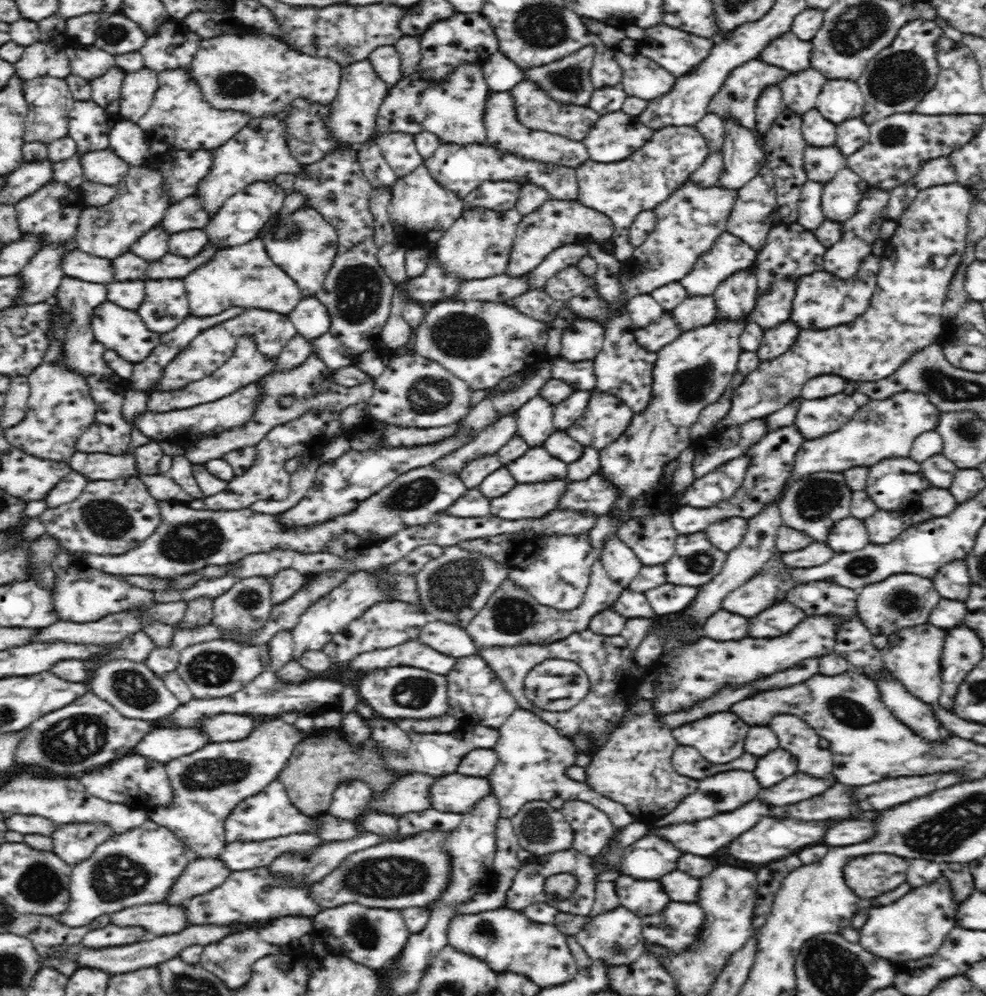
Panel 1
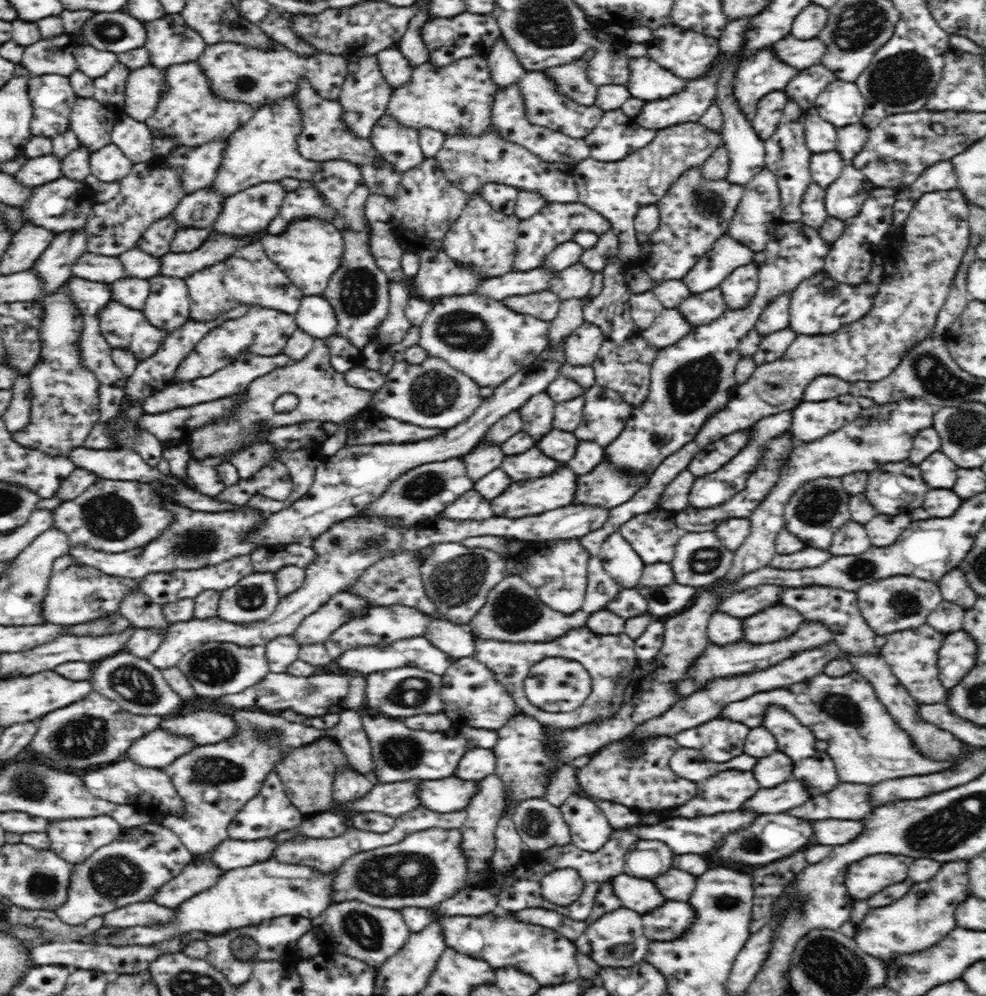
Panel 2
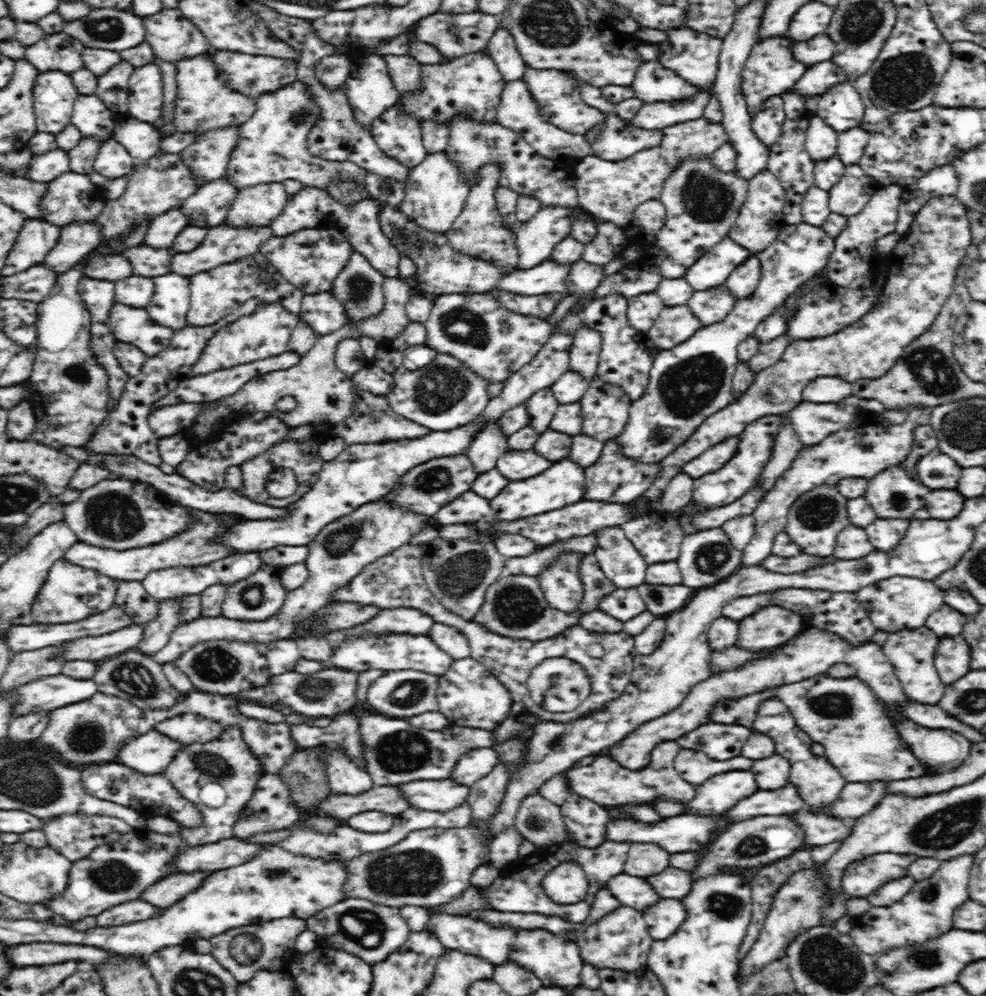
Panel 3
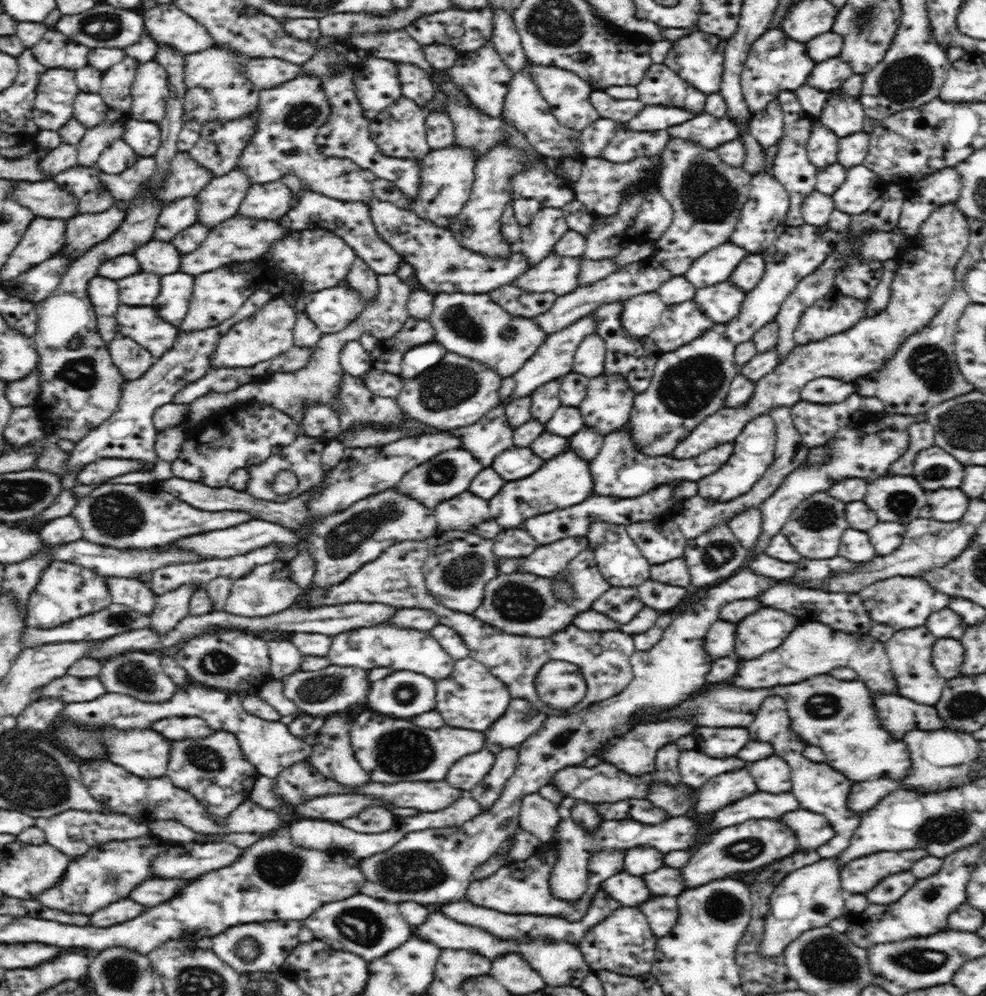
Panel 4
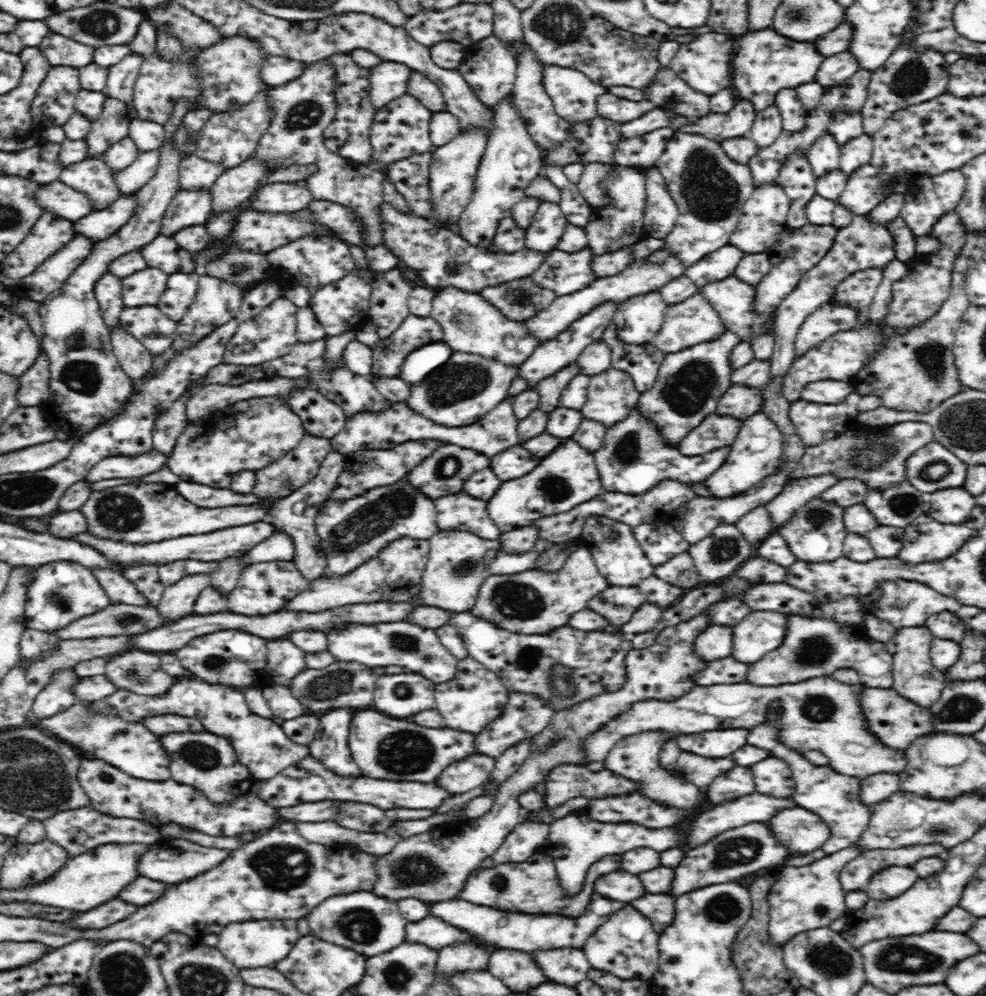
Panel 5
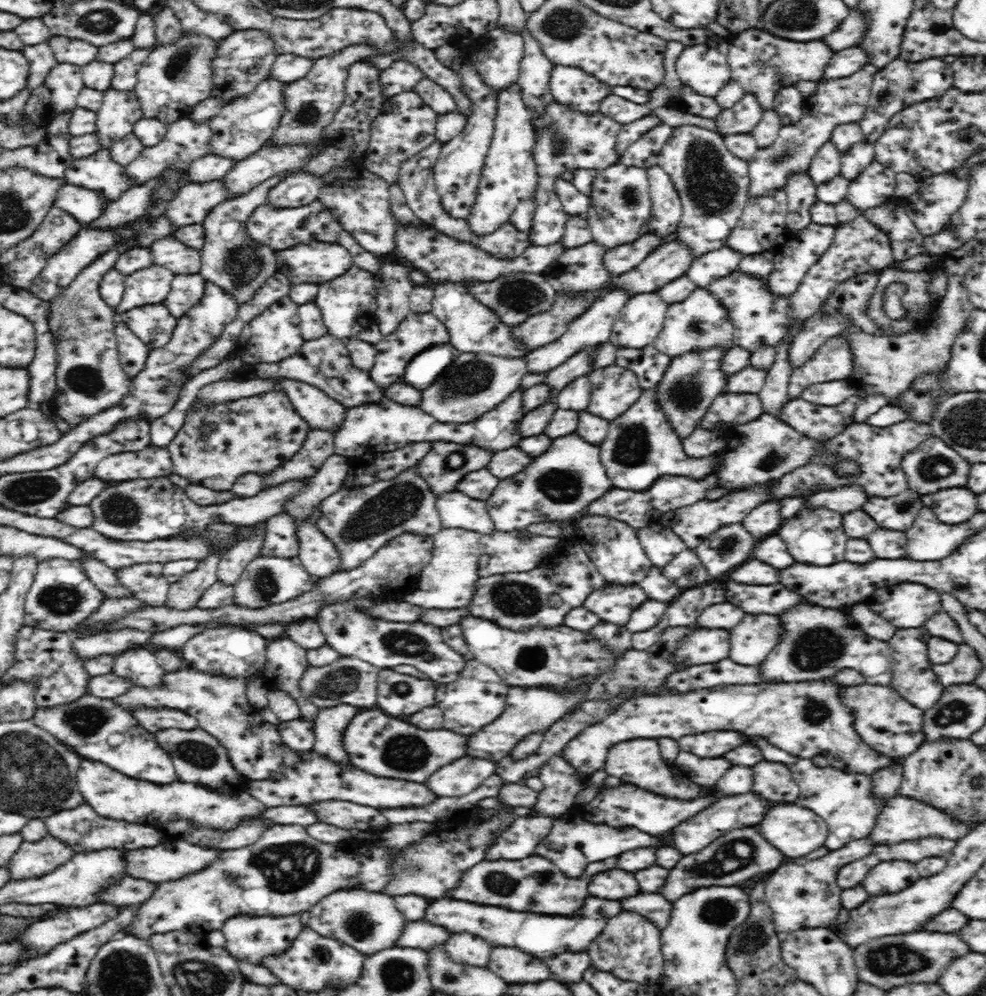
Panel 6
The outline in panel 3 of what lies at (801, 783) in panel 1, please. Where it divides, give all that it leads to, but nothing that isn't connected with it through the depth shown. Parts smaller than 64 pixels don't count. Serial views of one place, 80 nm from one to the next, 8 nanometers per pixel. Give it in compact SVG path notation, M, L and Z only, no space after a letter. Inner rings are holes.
M788 784L788 788L782 788L780 792L758 790L750 798L740 800L730 812L726 812L726 816L738 822L738 820L754 818L754 816L792 814L792 812L798 812L800 808L804 808L804 804L800 804L800 796L796 796L796 788Z

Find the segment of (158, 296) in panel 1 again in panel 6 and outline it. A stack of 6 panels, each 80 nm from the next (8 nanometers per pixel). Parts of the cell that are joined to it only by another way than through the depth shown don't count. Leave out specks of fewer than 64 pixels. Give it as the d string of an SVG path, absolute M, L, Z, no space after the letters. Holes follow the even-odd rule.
M200 273L176 275L172 281L171 292L161 304L166 305L172 316L180 319L200 304L204 292L207 291L207 283Z

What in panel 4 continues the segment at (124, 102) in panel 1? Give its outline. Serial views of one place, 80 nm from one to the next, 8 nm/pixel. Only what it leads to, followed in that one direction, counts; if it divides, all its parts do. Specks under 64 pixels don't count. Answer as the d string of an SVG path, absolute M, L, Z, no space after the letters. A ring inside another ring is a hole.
M155 60L141 64L132 82L132 118L149 123L160 122L166 115L170 91L171 78L167 76L167 69L163 65Z

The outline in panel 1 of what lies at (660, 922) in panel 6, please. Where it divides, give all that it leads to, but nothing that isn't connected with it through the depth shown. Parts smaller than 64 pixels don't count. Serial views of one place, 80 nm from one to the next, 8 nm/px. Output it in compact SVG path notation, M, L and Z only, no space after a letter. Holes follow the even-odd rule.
M670 902L664 912L642 918L643 937L651 946L682 951L698 940L702 921L700 908L696 908L696 904Z

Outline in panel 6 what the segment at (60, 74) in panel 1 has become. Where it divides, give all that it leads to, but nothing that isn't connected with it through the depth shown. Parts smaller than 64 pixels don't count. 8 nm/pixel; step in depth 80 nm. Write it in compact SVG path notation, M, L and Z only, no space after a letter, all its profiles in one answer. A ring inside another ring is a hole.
M52 36L48 40L48 44L50 44L50 48L54 52L54 58L58 62L84 66L97 59L99 47L85 40L68 38L67 36Z

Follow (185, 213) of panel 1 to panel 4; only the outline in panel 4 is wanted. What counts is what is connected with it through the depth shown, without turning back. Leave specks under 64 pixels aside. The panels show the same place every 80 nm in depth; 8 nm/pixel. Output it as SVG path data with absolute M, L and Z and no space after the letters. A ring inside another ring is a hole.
M234 168L222 176L210 179L198 194L197 222L211 229L237 214L246 192L252 186L249 176Z

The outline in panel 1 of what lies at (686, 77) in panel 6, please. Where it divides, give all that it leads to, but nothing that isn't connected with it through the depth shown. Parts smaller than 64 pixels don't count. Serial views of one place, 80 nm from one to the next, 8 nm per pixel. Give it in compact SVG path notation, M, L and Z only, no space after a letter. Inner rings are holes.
M663 22L659 25L644 29L644 38L639 41L637 52L657 62L662 68L669 70L674 77L688 74L704 57L708 56L715 38L704 38L672 28Z

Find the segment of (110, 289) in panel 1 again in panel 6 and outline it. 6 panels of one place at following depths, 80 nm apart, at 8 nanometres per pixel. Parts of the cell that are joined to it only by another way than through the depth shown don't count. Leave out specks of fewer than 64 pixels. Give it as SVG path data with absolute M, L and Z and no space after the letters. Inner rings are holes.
M158 265L134 272L126 277L124 295L115 312L122 314L132 308L162 303L171 292L175 276L171 270Z

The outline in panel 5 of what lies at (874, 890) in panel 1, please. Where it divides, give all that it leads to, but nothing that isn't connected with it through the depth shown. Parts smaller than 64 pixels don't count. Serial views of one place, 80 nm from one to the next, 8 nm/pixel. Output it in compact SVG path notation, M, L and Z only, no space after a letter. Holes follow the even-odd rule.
M939 843L902 845L900 848L876 848L873 851L862 851L858 858L842 868L839 879L845 891L864 890L872 872L884 868L884 864L906 864L912 866L924 857L942 856L946 845Z

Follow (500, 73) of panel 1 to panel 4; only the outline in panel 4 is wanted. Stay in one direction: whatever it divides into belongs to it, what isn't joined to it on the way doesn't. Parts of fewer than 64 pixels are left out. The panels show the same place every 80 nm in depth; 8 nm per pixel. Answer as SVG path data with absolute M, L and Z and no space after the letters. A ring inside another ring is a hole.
M503 8L493 9L493 33L491 43L504 64L516 73L529 64L525 57L520 35L514 26L511 11Z

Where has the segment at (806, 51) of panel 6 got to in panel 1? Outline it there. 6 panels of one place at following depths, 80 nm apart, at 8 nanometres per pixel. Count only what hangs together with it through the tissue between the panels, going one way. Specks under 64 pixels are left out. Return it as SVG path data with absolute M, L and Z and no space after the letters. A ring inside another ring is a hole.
M754 57L747 60L742 65L733 68L728 74L722 88L714 93L714 96L707 102L707 114L717 114L722 120L731 118L734 122L745 126L751 133L758 137L758 144L764 147L762 133L756 129L755 125L755 102L768 87L778 87L790 76L786 68L764 61L762 57Z

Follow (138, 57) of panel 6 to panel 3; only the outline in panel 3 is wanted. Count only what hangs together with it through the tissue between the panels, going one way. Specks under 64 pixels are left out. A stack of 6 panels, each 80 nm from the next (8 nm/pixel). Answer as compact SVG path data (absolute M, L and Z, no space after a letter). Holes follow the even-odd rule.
M121 60L106 74L99 76L95 95L115 113L127 113L129 82L135 67Z

